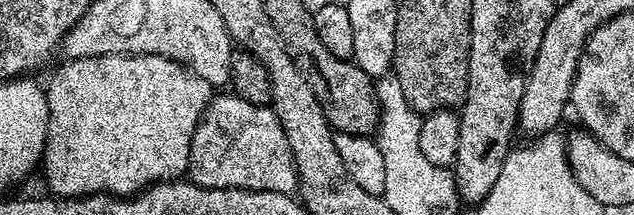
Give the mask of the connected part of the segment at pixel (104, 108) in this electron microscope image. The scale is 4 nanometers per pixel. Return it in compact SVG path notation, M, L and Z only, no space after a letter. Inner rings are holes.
M108 54L94 58L75 58L62 61L62 66L47 82L45 95L49 105L49 135L45 141L43 170L45 178L54 195L63 198L80 198L87 194L112 194L114 196L132 196L145 189L146 186L162 180L177 180L188 175L189 157L191 156L191 140L195 136L195 128L200 124L201 117L214 97L214 87L204 82L198 74L190 72L179 62L172 62L163 56L154 54Z

